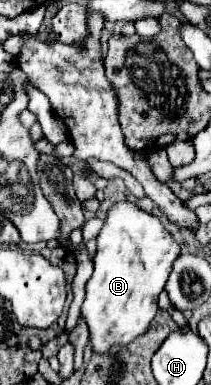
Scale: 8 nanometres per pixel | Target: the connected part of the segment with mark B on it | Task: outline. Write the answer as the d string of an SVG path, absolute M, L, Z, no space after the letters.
M131 201L113 203L97 235L95 269L87 281L87 295L81 307L91 331L91 345L97 353L107 351L111 343L129 343L149 327L157 313L157 297L177 257L179 245L155 215L139 209Z

